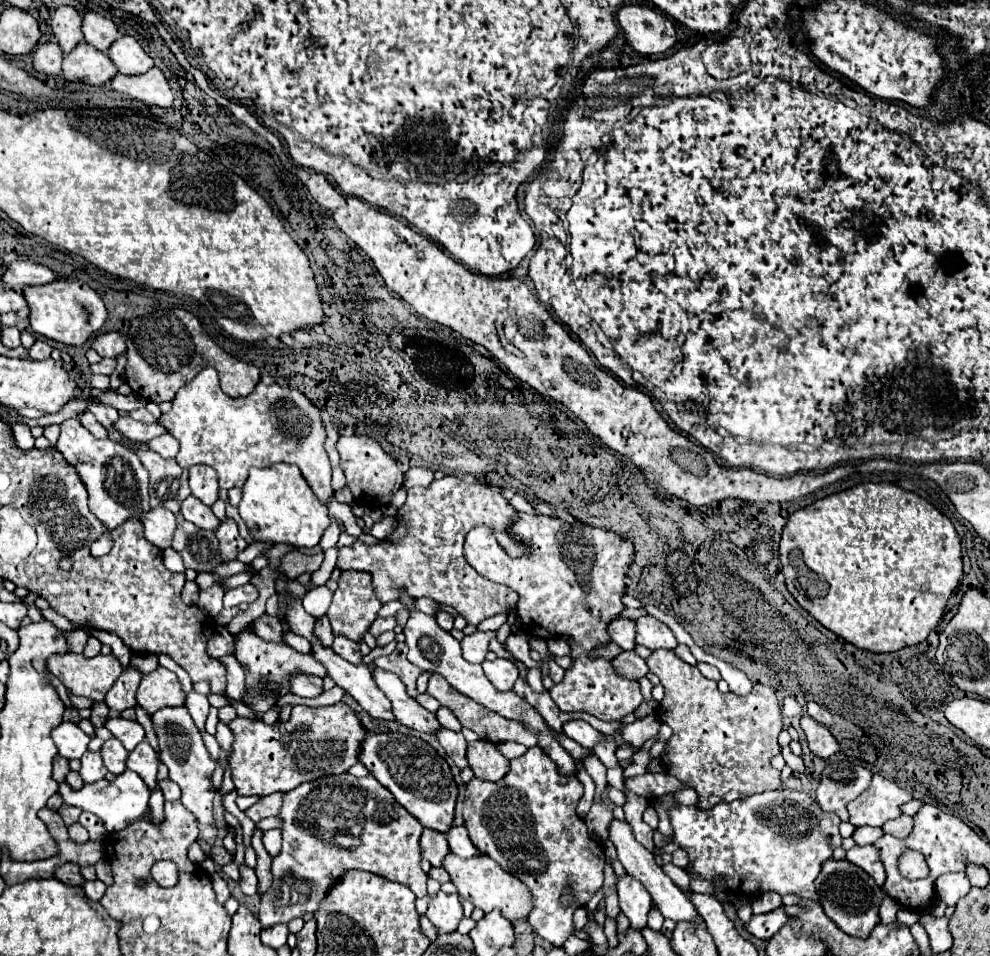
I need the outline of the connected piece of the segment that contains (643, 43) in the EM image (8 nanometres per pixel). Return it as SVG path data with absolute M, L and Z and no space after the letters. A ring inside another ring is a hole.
M623 6L617 12L617 24L641 54L661 54L675 44L673 24L647 6Z

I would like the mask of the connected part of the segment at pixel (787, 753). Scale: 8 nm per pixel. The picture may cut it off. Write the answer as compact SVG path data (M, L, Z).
M783 748L783 750L781 750L781 754L783 754L783 758L785 758L787 766L791 766L791 770L793 770L793 772L805 772L805 764L803 764L803 760L801 760L799 756L795 756L789 748Z

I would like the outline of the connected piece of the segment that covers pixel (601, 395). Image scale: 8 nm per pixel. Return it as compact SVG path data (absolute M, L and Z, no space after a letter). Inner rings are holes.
M349 196L347 204L337 208L333 218L337 226L365 254L369 254L385 284L417 314L431 322L449 326L467 340L485 346L497 362L507 366L511 374L527 382L539 394L567 406L603 444L631 458L631 462L649 472L665 492L675 494L693 506L705 506L727 498L741 498L749 502L799 500L837 482L847 472L847 468L835 468L825 474L793 474L789 478L773 478L757 474L749 468L723 468L715 462L711 452L673 430L653 408L653 402L645 392L623 386L609 372L601 370L591 360L587 350L569 336L569 332L549 314L535 294L517 278L483 278L477 272L471 272L429 238L413 232L401 220L371 208L355 196ZM497 324L501 324L505 338L497 332ZM509 344L521 354L513 354Z

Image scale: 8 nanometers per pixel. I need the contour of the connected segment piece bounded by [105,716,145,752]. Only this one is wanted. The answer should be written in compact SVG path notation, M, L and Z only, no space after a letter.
M121 716L109 718L105 722L105 728L131 752L139 742L143 742L145 732L141 728L141 724L137 724L135 720L125 720Z

